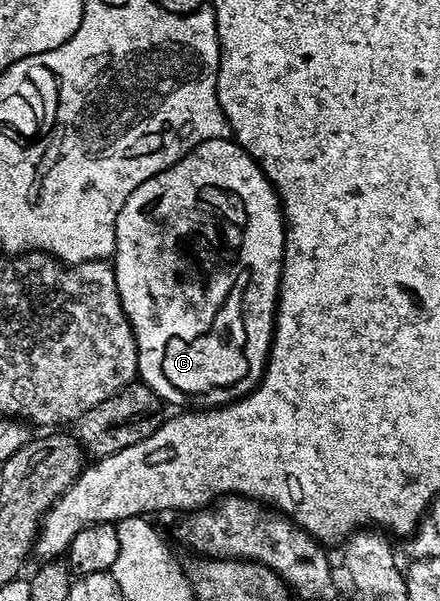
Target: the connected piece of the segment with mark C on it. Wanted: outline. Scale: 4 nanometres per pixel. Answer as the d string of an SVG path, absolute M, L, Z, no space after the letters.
M232 138L204 140L199 146L192 148L186 156L175 161L167 170L147 178L147 182L143 182L139 186L135 186L135 190L131 190L127 202L123 202L123 210L119 210L119 218L115 222L115 250L111 257L111 263L113 265L113 273L117 279L117 285L119 286L121 305L135 334L135 342L137 343L137 375L140 383L147 385L166 405L174 404L177 407L174 409L177 410L192 409L194 406L200 405L197 404L200 400L202 400L202 405L205 408L222 408L224 404L234 404L235 401L243 399L247 393L252 392L261 383L261 378L265 375L265 366L269 362L269 348L273 344L273 326L277 323L277 295L281 289L281 263L283 262L284 253L285 218L281 210L281 202L277 199L277 192L273 188L273 183L265 177L263 170L244 152L241 145Z

